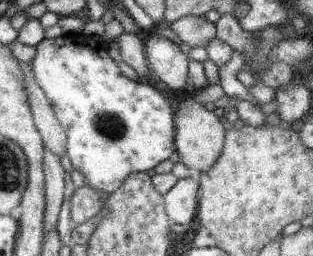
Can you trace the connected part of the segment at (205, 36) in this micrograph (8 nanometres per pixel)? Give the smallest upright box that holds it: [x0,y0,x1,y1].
[168,16,216,48]

